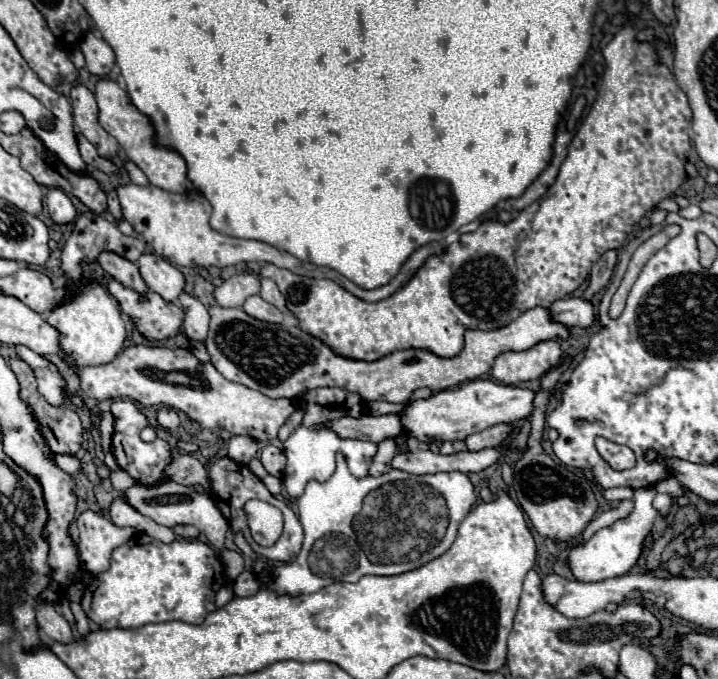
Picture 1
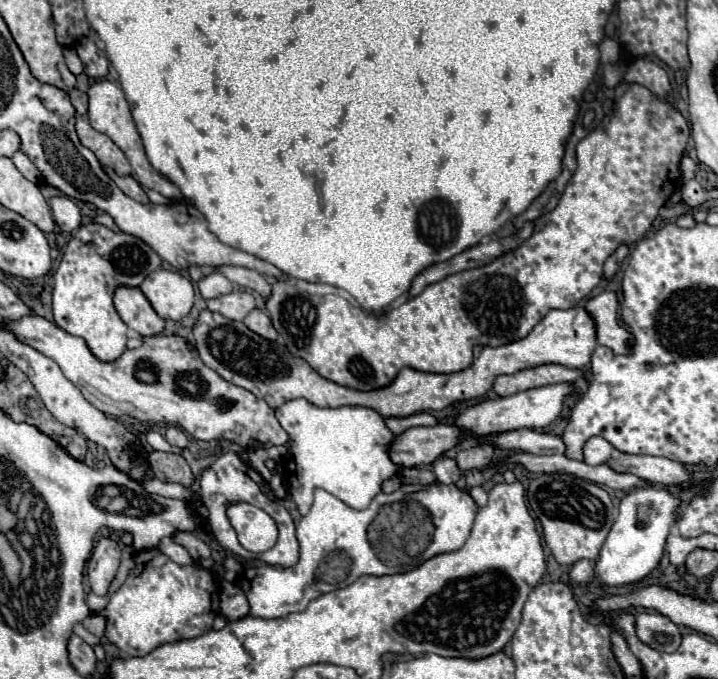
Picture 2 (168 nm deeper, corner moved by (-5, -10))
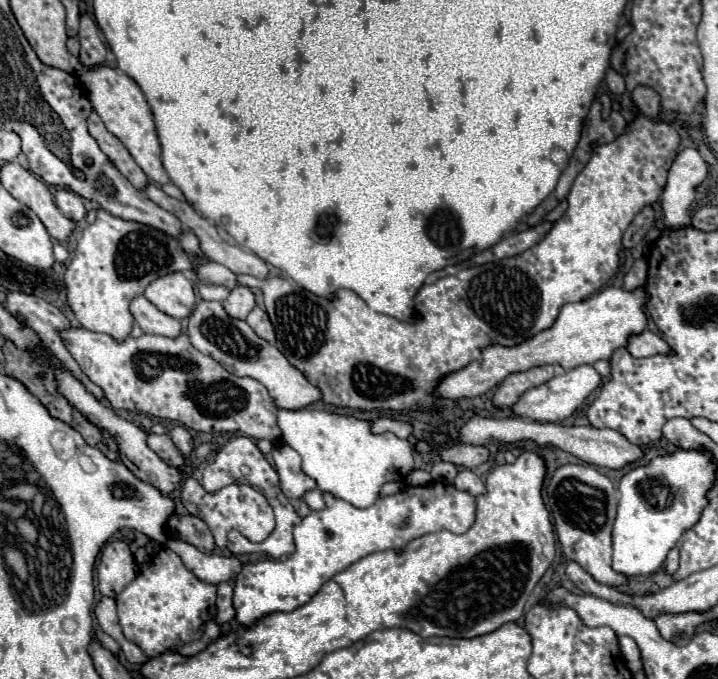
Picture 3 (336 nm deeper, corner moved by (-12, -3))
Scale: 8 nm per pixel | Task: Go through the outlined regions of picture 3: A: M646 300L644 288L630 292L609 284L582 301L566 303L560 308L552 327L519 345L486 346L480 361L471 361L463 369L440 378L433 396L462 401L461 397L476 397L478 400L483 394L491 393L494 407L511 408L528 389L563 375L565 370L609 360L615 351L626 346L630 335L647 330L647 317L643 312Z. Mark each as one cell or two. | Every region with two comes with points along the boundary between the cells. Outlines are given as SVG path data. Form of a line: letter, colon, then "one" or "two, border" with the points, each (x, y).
A: two, border (564, 370), (559, 364), (551, 363), (512, 372), (491, 393)

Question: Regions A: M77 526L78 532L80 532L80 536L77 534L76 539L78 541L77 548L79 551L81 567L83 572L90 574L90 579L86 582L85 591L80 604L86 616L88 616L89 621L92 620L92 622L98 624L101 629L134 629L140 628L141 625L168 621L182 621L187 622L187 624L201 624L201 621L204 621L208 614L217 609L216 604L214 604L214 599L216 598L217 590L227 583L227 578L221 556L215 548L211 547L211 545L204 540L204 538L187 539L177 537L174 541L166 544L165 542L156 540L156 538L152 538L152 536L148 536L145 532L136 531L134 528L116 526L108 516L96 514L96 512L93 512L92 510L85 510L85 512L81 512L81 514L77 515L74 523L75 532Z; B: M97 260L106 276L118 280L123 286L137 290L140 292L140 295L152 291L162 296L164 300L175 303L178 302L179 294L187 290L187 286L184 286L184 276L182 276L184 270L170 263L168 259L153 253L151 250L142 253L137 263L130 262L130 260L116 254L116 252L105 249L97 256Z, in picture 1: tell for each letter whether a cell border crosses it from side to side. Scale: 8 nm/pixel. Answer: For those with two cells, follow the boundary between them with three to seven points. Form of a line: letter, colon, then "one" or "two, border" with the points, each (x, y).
A: two, border (137, 532), (110, 553), (109, 564), (106, 568), (90, 575)
B: two, border (137, 263), (139, 273), (149, 290)

